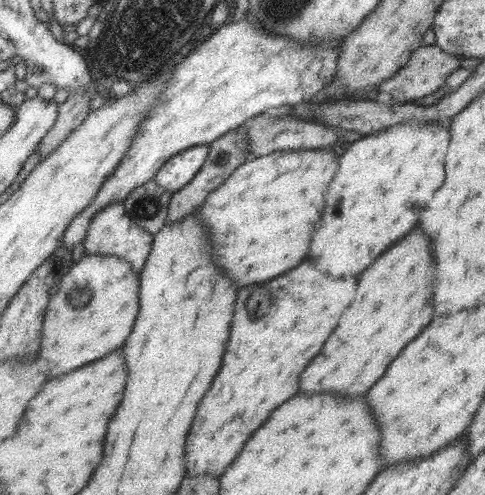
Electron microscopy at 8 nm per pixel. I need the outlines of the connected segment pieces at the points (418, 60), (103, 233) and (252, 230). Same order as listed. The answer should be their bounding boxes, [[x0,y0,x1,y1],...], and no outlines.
[[379,46,459,102],[82,202,152,275],[198,150,337,288]]

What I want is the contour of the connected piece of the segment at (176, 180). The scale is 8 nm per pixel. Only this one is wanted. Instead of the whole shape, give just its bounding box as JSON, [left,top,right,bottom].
[152,145,208,193]

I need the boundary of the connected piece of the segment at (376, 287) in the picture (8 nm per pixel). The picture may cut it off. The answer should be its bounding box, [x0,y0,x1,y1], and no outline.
[299,228,433,396]

